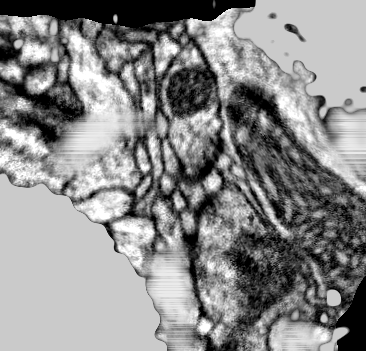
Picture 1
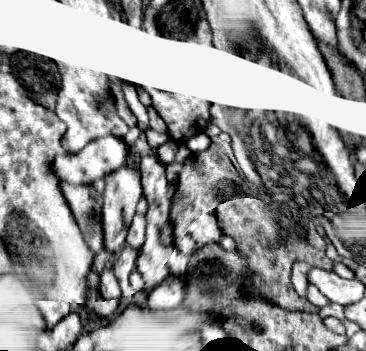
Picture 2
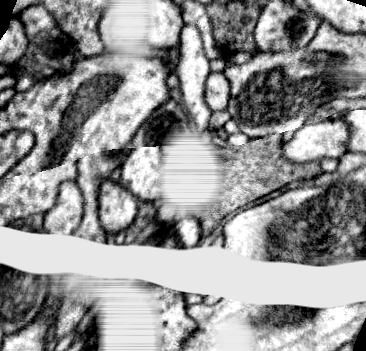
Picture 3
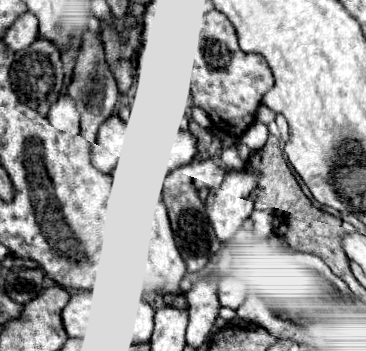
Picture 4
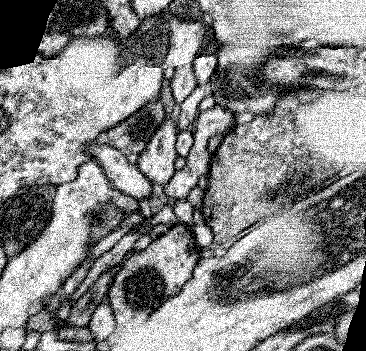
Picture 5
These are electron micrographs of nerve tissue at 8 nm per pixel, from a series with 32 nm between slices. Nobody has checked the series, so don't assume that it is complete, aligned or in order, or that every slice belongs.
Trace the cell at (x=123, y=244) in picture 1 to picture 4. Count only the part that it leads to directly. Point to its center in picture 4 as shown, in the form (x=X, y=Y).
(x=229, y=208)

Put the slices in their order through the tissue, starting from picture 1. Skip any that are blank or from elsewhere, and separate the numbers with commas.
1, 2, 5, 3, 4

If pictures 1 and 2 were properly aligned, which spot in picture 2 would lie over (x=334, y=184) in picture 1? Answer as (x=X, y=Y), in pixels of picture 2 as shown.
(x=304, y=137)

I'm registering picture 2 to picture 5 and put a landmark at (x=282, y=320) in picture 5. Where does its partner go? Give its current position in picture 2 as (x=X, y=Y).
(x=318, y=60)

